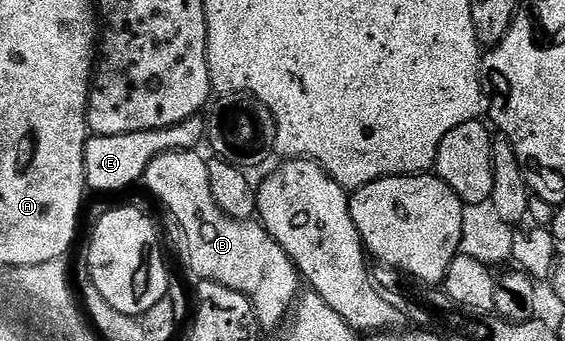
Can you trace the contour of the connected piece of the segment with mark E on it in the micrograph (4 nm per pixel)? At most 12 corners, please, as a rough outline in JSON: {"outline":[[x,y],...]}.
{"outline":[[204,117],[171,128],[93,136],[85,143],[90,191],[142,181],[157,155],[197,150]]}

